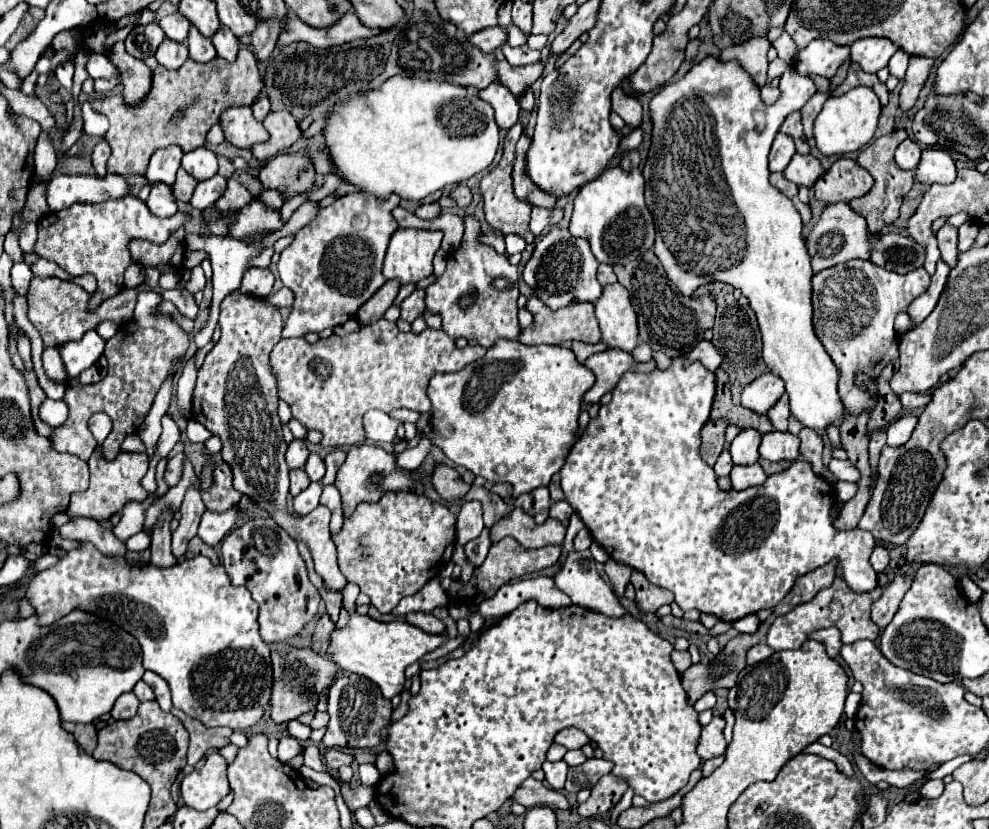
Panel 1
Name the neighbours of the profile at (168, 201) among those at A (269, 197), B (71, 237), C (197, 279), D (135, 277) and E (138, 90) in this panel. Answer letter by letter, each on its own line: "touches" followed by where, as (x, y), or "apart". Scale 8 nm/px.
A: apart
B: touches (157, 215)
C: apart
D: apart
E: apart

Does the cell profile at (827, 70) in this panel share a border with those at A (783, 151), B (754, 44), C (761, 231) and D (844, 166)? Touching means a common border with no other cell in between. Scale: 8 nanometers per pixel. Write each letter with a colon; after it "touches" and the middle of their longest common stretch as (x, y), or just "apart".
A: apart
B: apart
C: touches (798, 74)
D: apart

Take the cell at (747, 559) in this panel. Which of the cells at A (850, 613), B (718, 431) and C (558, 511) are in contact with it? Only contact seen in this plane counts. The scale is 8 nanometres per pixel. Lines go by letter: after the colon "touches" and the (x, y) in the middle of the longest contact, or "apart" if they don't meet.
A: touches (852, 588)
B: touches (700, 444)
C: touches (570, 505)

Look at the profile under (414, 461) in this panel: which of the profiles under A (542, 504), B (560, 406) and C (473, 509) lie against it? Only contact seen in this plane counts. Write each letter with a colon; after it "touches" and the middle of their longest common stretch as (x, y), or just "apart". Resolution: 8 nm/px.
A: apart
B: touches (420, 441)
C: apart

